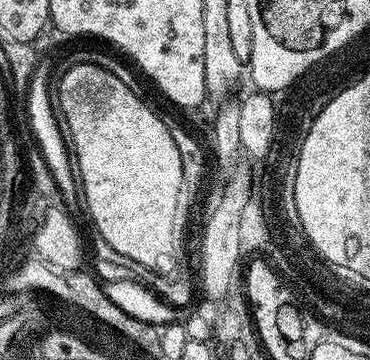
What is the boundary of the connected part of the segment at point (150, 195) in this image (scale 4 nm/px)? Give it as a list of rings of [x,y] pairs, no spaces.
[[[91,63],[76,64],[67,72],[60,73],[59,80],[61,84],[57,91],[55,87],[55,99],[75,156],[75,171],[79,176],[83,203],[89,206],[89,215],[97,226],[94,227],[96,234],[107,237],[107,245],[119,249],[123,257],[129,257],[161,275],[174,274],[181,259],[177,207],[182,206],[183,165],[179,149],[175,149],[175,141],[171,141],[171,133],[167,133],[167,125],[163,125],[156,110],[153,112],[140,99],[142,96],[138,92],[127,89],[119,78]]]

